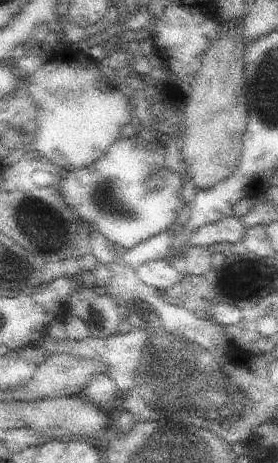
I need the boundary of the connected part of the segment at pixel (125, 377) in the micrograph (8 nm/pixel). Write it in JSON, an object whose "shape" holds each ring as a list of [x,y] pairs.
{"shape":[[[141,323],[139,328],[131,328],[130,332],[125,335],[115,334],[102,339],[91,337],[84,341],[76,341],[68,336],[65,340],[55,340],[55,344],[57,344],[57,352],[102,360],[108,368],[108,375],[115,381],[120,390],[121,397],[124,397],[135,386],[134,378],[147,344],[148,334],[149,330],[145,330]]]}

